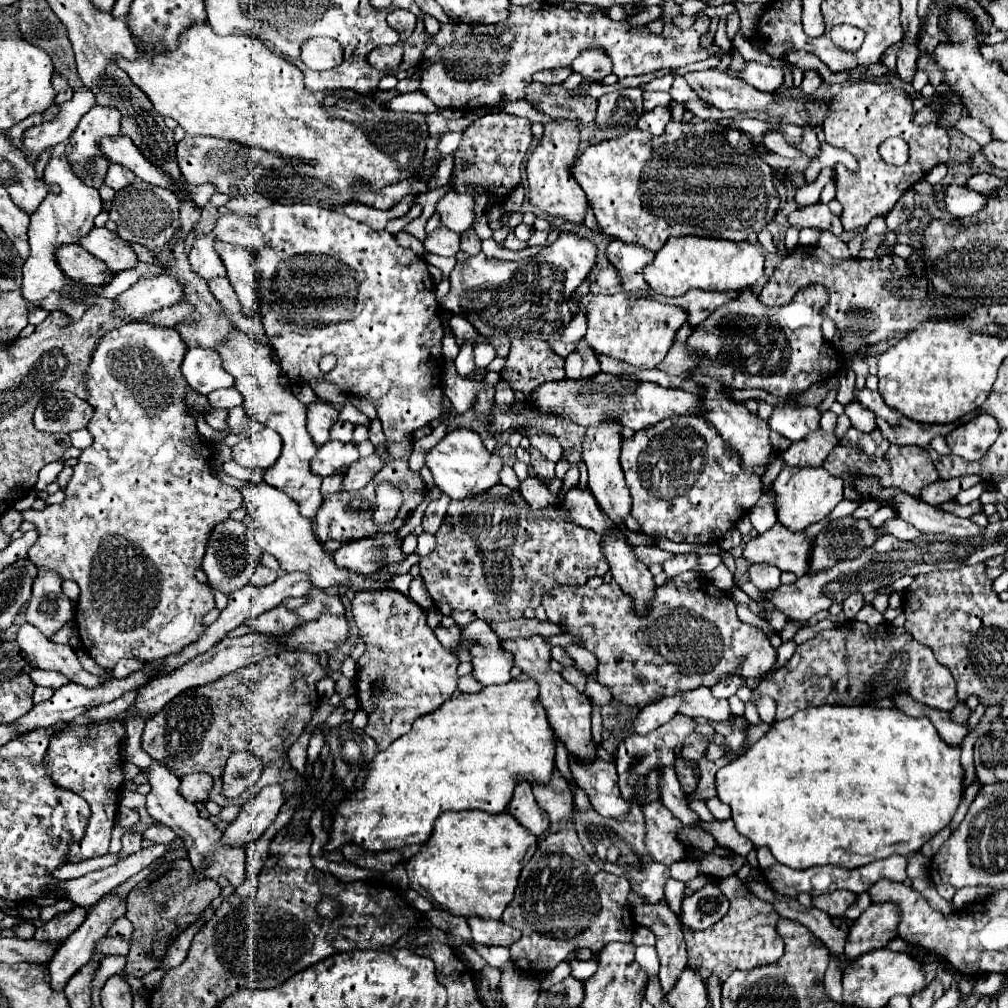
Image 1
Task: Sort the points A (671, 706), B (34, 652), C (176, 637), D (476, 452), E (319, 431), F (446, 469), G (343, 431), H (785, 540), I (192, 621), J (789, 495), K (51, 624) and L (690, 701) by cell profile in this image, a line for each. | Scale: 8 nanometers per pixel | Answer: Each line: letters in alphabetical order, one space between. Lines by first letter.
A
B
C I
D F
E
G
H
J
K
L

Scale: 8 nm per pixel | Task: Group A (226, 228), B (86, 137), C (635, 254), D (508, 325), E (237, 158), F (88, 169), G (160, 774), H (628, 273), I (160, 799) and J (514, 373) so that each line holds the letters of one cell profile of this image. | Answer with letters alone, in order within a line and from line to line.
A
B F
C H
D
E
G I
J

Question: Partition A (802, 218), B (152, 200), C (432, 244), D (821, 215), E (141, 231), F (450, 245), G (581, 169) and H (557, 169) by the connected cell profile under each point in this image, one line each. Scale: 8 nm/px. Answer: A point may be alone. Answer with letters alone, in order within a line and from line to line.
A D
B E
C F
G
H

